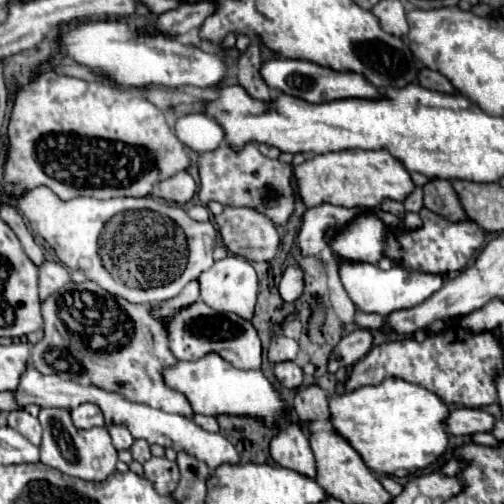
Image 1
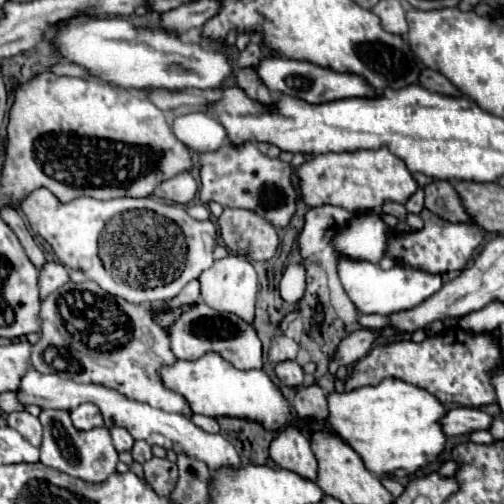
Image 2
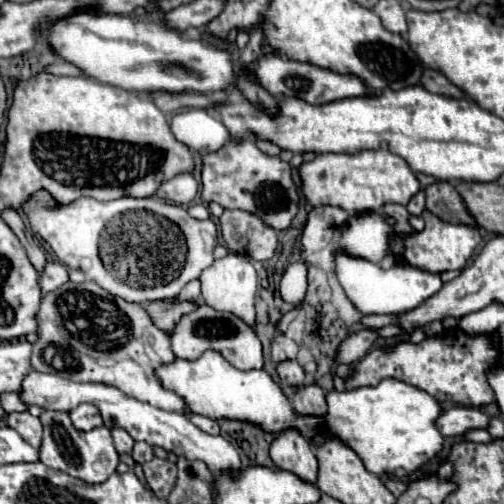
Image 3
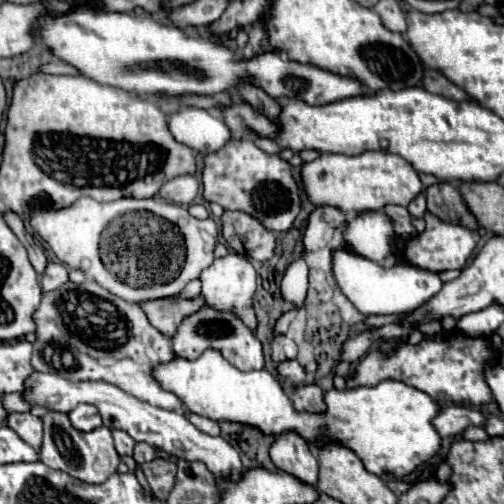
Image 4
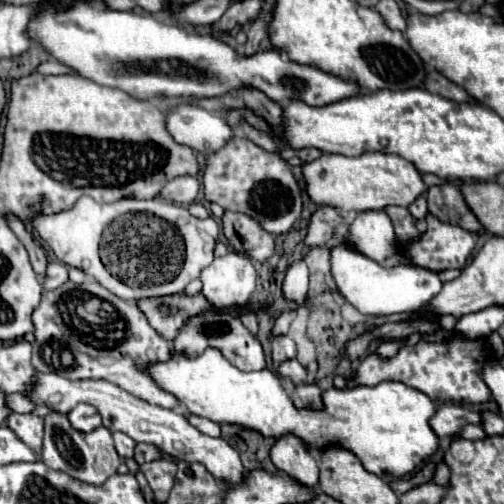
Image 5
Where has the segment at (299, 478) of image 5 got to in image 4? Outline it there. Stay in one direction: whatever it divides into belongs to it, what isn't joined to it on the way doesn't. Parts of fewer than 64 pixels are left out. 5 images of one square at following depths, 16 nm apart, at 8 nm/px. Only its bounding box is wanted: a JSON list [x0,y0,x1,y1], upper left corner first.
[270,432,318,486]

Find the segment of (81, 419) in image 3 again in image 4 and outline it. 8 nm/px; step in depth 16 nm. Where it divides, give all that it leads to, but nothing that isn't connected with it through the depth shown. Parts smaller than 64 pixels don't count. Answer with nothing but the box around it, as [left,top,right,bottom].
[68,404,102,432]

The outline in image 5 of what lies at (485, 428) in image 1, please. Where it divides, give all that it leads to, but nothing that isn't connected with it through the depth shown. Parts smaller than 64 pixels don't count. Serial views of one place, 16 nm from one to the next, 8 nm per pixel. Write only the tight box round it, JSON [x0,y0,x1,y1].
[430,404,480,436]

